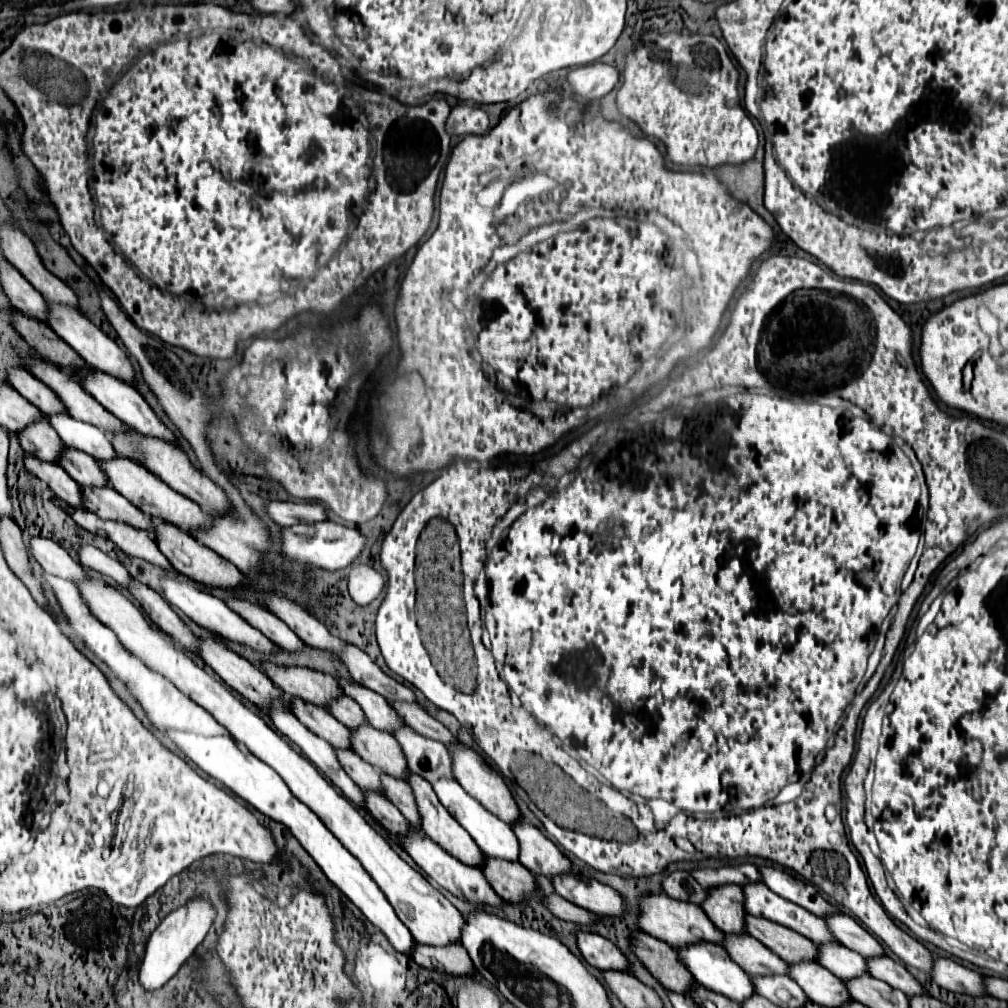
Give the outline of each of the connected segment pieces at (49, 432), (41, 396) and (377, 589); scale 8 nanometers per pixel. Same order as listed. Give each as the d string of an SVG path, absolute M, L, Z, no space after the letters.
M46 418L18 432L18 438L20 438L20 446L24 448L24 452L30 452L42 462L58 464L64 444L60 442L60 436L56 434L56 430L50 426Z
M14 368L14 372L10 372L10 380L12 388L16 388L30 404L34 404L42 414L50 416L50 414L60 414L66 412L66 406L62 404L62 400L36 376L32 376L28 370L24 368Z
M356 564L356 566L352 566L350 578L348 578L348 590L356 604L368 606L382 594L384 576L380 572L376 572L372 566Z

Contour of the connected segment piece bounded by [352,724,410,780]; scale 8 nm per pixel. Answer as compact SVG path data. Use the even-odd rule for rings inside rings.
M370 724L352 730L352 748L364 762L376 766L384 774L398 780L406 780L406 776L410 776L410 768L398 740L386 732L378 732Z

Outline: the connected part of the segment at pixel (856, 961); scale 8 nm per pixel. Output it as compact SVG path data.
M822 944L820 948L820 964L834 972L834 976L842 980L852 980L862 974L868 974L868 960L846 946L840 944Z

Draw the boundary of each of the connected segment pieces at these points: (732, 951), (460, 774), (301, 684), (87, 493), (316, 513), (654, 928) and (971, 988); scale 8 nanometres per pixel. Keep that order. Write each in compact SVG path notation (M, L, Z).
M750 934L742 936L726 936L724 948L730 954L730 958L742 966L750 976L772 976L772 974L788 974L790 964L784 962L778 954L774 954L770 948L762 946L756 938Z
M456 744L456 746L450 746L448 748L450 754L452 754L452 762L454 762L454 776L458 780L458 784L472 796L476 798L482 806L486 806L492 814L496 814L500 820L504 820L506 824L518 824L522 822L522 814L520 814L520 808L508 788L508 784L504 782L504 778L492 770L482 756L478 756L472 748L466 748L462 744Z
M266 664L264 668L266 676L270 676L270 680L274 680L274 684L284 690L284 694L306 700L314 706L326 708L332 704L332 700L344 694L332 676L310 668L282 668L274 664Z
M82 488L84 506L102 520L124 522L136 530L154 534L154 522L114 488Z
M266 502L272 520L284 528L294 524L326 522L328 514L322 504L296 504L296 502Z
M648 894L642 896L642 914L640 914L640 928L658 938L664 940L670 946L682 948L688 944L696 944L696 942L712 942L712 944L722 944L724 940L724 932L718 930L714 924L710 924L706 912L690 902L682 902L682 900L674 900L666 894Z
M936 958L934 970L932 970L932 980L958 994L970 994L970 996L988 996L984 988L984 976L980 972L974 972L966 966L960 966L948 958Z

